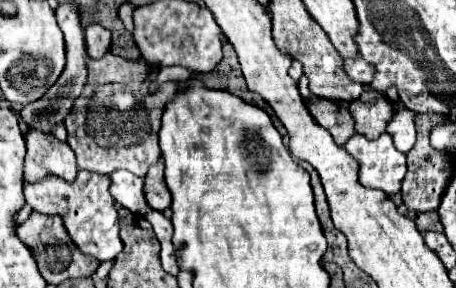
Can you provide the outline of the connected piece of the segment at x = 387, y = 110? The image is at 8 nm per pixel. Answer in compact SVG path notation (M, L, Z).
M363 92L357 102L349 104L349 112L355 120L355 134L375 140L385 132L385 126L393 114L393 104L379 92Z

